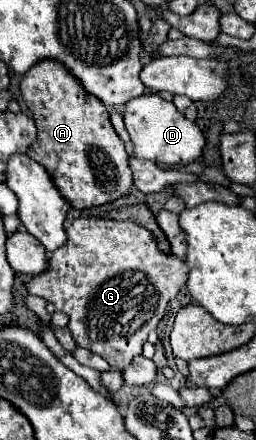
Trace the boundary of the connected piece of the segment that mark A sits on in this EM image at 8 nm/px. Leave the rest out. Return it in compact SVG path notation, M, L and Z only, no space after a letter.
M36 63L22 77L20 91L38 127L38 137L28 147L26 155L50 173L54 185L70 207L90 209L130 193L134 187L132 169L128 165L130 155L110 123L108 109L100 99L86 95L62 63Z

